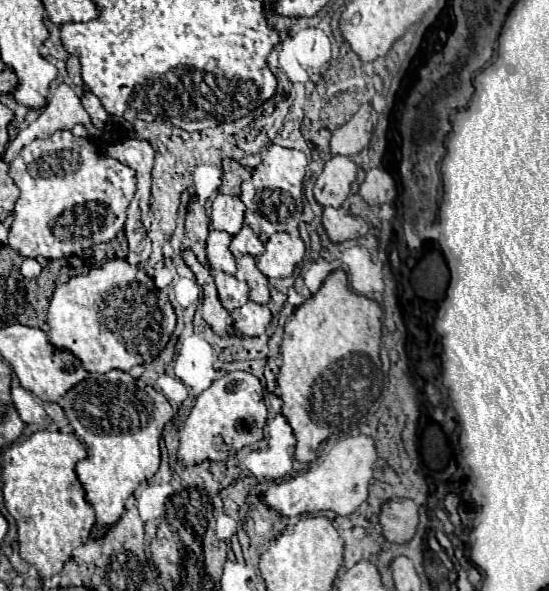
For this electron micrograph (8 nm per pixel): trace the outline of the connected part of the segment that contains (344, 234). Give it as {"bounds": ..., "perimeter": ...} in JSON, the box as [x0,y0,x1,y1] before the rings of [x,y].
{"bounds":[323,207,367,243],"perimeter":[[[325,207],[323,209],[323,227],[333,243],[343,243],[349,239],[359,239],[367,235],[367,223],[361,217],[353,217],[347,209]]]}

